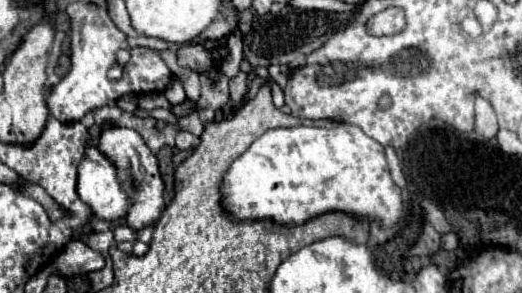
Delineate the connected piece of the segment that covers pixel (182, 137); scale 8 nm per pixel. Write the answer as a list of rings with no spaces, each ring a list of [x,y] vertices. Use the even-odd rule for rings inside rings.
[[[179,130],[177,136],[175,136],[175,146],[179,150],[187,150],[187,148],[195,148],[199,144],[199,136],[193,136],[191,132],[187,130]]]

